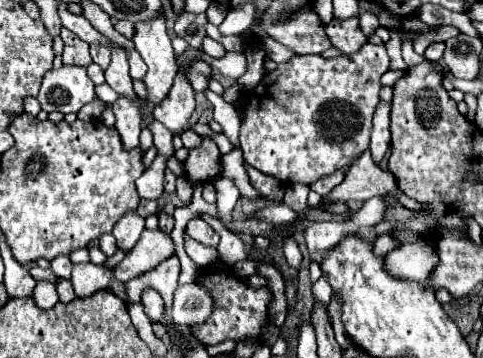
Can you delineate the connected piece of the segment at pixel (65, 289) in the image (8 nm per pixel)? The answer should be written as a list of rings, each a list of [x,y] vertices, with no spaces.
[[[59,278],[59,280],[55,282],[55,286],[57,286],[57,294],[59,294],[59,300],[61,300],[61,302],[71,302],[71,300],[75,298],[75,292],[73,292],[69,280]]]

